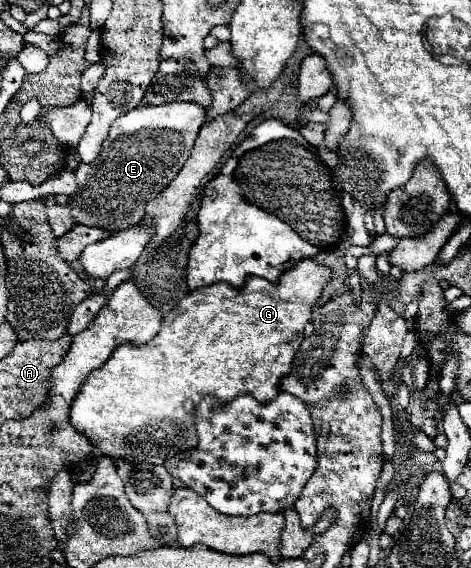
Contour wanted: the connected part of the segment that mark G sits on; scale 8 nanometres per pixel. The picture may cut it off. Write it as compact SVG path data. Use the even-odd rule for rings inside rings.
M304 258L300 260L300 264L296 264L292 270L284 272L280 276L280 280L276 284L264 280L264 278L256 278L256 276L250 276L246 280L246 284L240 288L234 288L226 282L218 282L218 284L212 284L212 286L204 286L204 288L196 288L192 290L188 296L184 296L184 300L180 300L180 304L168 312L164 316L164 322L162 322L162 330L158 336L154 336L150 342L142 344L142 346L134 346L134 344L120 344L112 356L108 358L108 362L100 368L96 368L86 380L84 384L80 386L80 390L76 392L74 400L72 400L72 408L70 408L70 424L80 432L84 434L98 450L98 456L108 456L112 460L124 460L124 462L146 462L146 464L164 464L166 460L170 460L172 456L180 454L180 452L186 452L186 450L192 450L196 448L198 444L198 438L196 438L196 406L198 402L206 396L206 394L212 394L212 396L238 396L238 394L246 394L250 392L258 402L270 402L280 390L278 390L278 382L290 374L292 370L292 360L304 340L304 326L306 322L310 322L312 318L312 308L314 304L318 302L320 294L322 294L322 288L326 286L326 282L330 280L330 268L322 266L322 264L314 264L312 258Z

